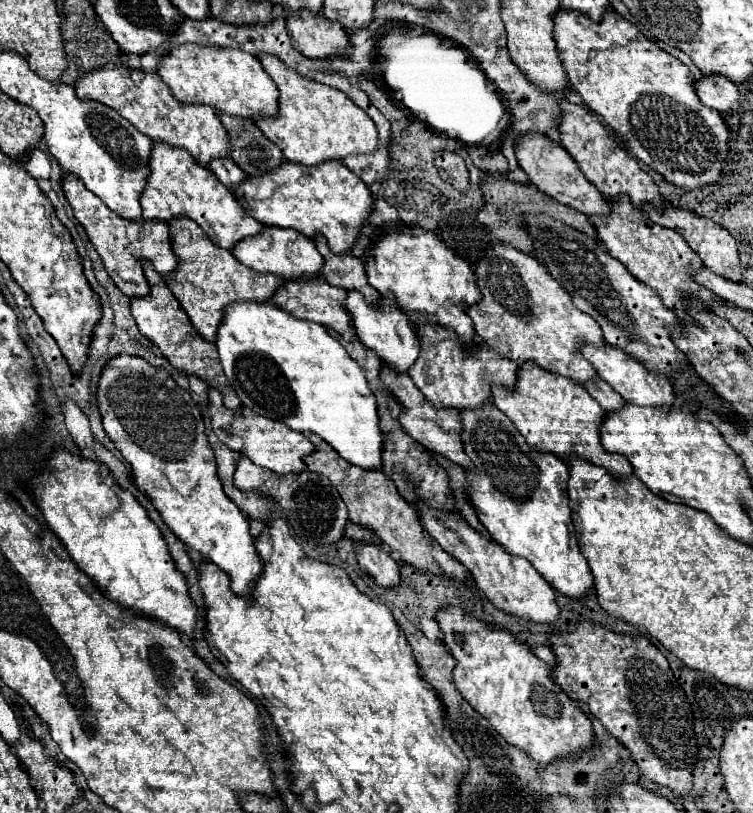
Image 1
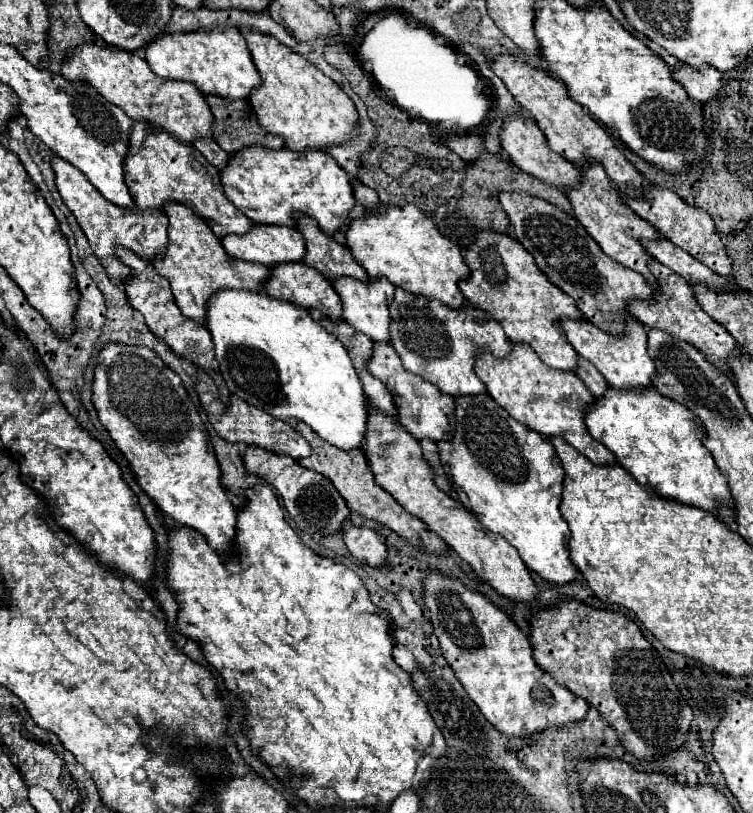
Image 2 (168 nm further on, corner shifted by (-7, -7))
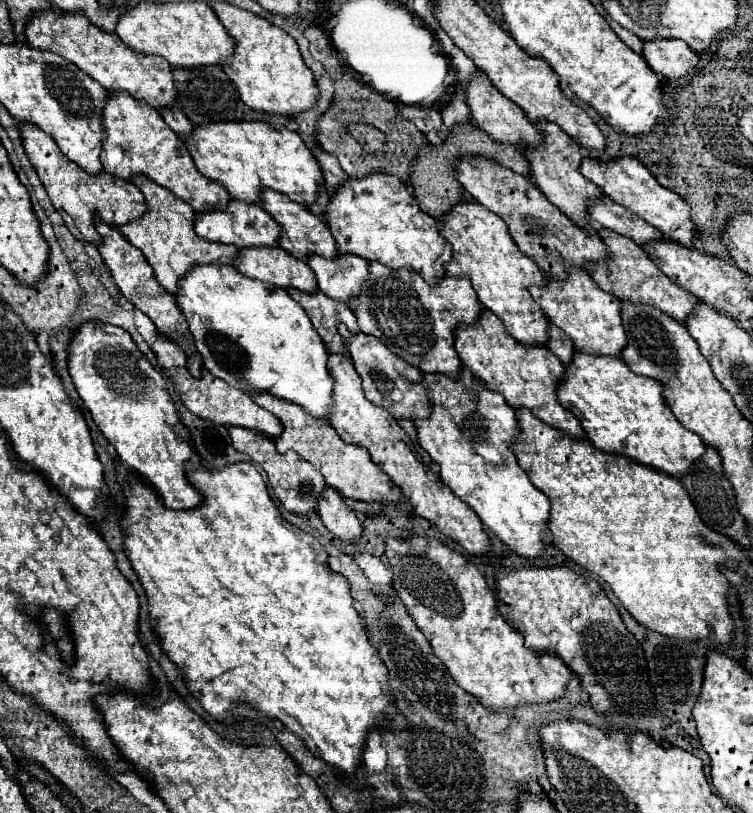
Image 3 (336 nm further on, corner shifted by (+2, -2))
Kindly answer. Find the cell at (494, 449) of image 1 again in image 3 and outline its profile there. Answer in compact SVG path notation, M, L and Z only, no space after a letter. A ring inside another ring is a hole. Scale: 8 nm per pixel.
M462 367L458 379L426 373L424 381L434 413L426 421L416 421L418 443L438 463L442 483L468 503L482 523L516 555L532 561L544 559L542 529L548 529L550 501L532 485L510 449L520 433L516 411L506 405L502 395L488 391L468 367Z

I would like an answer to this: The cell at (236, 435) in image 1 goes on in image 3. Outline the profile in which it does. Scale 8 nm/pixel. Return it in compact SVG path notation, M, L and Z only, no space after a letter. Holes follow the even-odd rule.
M160 337L154 345L152 345L164 373L172 379L176 391L180 393L180 399L182 403L198 417L206 419L206 421L214 421L218 425L226 425L226 427L244 427L244 429L250 429L250 431L258 431L258 433L264 433L268 437L278 437L282 433L282 423L278 421L278 417L274 417L270 411L258 407L246 393L226 385L226 381L222 379L216 379L212 377L208 371L202 371L202 377L200 379L194 379L188 371L188 363L186 363L186 355L182 353L182 349L166 339L166 337Z

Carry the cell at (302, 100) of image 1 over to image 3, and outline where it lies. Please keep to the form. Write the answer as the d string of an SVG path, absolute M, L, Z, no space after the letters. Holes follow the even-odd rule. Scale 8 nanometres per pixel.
M214 3L220 23L236 41L234 57L222 63L222 69L234 81L240 99L254 111L264 111L270 115L296 117L308 109L314 109L320 97L316 77L304 63L296 41L280 27L268 23L266 19L226 3Z

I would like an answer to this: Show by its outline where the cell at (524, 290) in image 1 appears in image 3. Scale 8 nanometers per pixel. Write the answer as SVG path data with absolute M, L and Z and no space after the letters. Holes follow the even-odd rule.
M464 201L446 215L440 233L454 251L452 261L446 265L446 273L450 277L468 277L478 293L480 303L502 319L506 331L516 341L530 347L546 345L550 323L542 309L538 309L538 305L532 301L528 291L532 285L542 287L542 283L546 283L546 275L538 269L538 265L534 265L534 261L528 261L522 255L518 245L514 245L506 223L476 201Z

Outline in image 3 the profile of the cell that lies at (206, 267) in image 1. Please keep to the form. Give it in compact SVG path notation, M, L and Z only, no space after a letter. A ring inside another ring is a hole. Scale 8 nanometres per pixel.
M134 177L132 181L144 193L148 211L140 219L136 219L124 227L118 227L118 229L126 235L126 239L134 247L138 247L144 253L146 261L154 269L154 277L168 293L174 293L174 295L178 293L180 281L186 277L186 273L194 265L234 265L234 259L240 255L240 249L234 245L210 243L210 241L204 241L202 237L198 237L194 233L196 213L188 203L184 203L176 195L172 195L166 187L160 187L158 183L154 183L150 179Z

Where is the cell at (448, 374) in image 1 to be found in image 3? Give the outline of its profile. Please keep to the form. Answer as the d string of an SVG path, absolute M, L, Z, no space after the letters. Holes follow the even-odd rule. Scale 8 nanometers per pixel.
M370 263L370 277L366 281L366 289L362 289L362 301L358 301L358 309L352 309L360 331L378 337L384 345L402 357L408 365L418 367L422 373L442 373L446 377L460 377L460 357L454 349L454 329L460 325L474 325L482 315L482 305L466 279L444 277L440 285L426 285L426 281L414 273L412 269L386 269L382 263Z

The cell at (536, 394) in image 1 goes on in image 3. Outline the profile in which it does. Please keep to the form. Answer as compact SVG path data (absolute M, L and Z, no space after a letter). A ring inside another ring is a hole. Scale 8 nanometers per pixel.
M484 311L476 325L460 325L454 333L456 351L462 357L462 365L470 367L470 371L486 383L488 389L500 393L512 409L530 409L534 417L552 425L558 431L564 431L568 437L584 437L584 429L580 421L560 405L558 401L558 385L564 379L564 365L550 353L548 347L528 347L510 337L502 325L502 321Z

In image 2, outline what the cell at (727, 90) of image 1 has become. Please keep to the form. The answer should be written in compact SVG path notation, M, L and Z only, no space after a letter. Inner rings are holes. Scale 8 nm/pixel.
M681 64L673 70L673 80L677 80L687 90L687 94L697 102L709 102L719 94L721 88L721 72L711 66L693 68Z

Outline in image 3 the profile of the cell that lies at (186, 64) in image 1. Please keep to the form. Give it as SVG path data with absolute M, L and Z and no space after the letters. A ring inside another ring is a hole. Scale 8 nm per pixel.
M150 1L150 5L142 5L142 7L138 5L138 9L130 9L130 13L126 17L122 17L122 21L118 21L116 33L132 51L142 53L142 55L158 55L176 69L222 65L222 61L226 57L232 59L234 45L236 45L234 39L230 37L230 33L226 31L226 27L216 17L214 9L206 3L164 3L162 5L162 3Z

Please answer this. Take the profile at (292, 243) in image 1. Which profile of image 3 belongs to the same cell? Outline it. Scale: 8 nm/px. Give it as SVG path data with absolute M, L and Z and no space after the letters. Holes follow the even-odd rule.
M230 201L224 211L214 213L200 213L196 215L196 233L214 243L236 245L238 249L244 247L278 247L278 239L282 233L282 225L278 225L260 205L242 205L240 201Z

